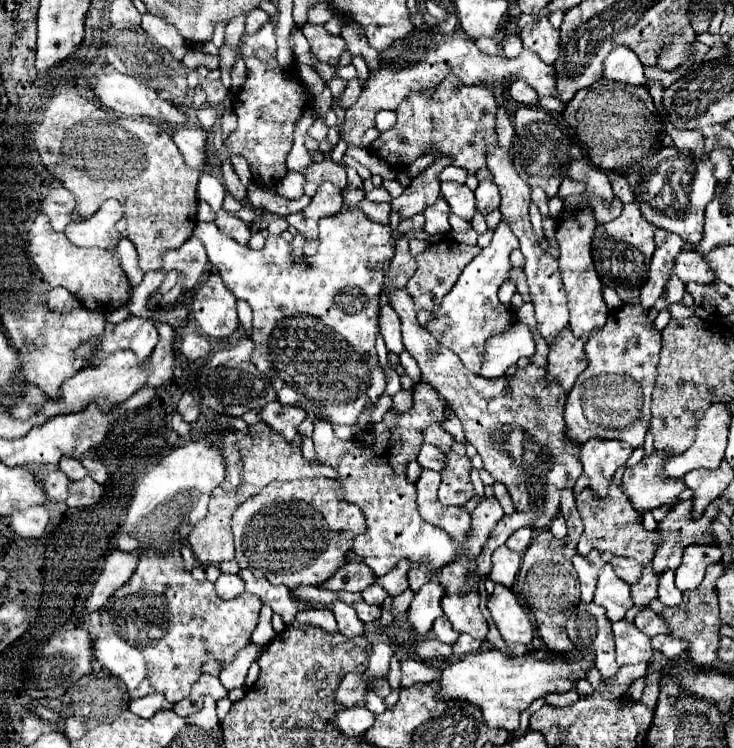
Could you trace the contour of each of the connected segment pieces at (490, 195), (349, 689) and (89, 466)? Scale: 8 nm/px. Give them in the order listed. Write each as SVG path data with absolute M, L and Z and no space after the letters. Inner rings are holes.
M487 178L483 182L479 182L477 190L475 190L475 198L477 198L477 208L483 212L483 214L489 214L493 208L499 206L499 186L495 184L493 178Z
M345 674L339 688L335 690L335 702L343 706L361 706L365 700L365 686L361 674Z
M81 458L81 464L83 464L83 468L89 472L89 476L91 476L93 480L97 480L99 484L105 484L105 480L107 480L107 470L105 470L105 466L103 466L99 460Z

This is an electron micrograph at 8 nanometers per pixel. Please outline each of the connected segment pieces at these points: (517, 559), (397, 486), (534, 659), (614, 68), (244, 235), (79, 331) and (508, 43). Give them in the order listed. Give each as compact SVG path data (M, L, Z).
M503 546L493 556L493 570L491 570L489 578L495 584L511 588L513 582L515 582L517 572L519 572L519 568L521 568L521 554L511 552L507 546Z
M419 382L415 394L417 400L413 402L411 410L399 416L387 412L385 420L371 426L361 440L337 438L331 424L323 420L315 420L315 432L311 436L315 442L317 462L331 466L339 474L335 494L359 506L365 516L367 530L365 536L355 536L353 552L363 558L363 562L373 570L375 576L387 574L403 558L411 562L423 560L429 564L429 568L441 568L443 564L455 560L457 554L467 554L475 558L481 554L495 524L503 518L503 508L497 498L483 498L471 514L471 536L465 546L459 548L453 540L449 540L447 532L431 526L419 516L415 504L415 484L407 482L405 466L409 460L415 460L415 452L419 452L419 444L423 442L421 430L433 422L441 422L445 406L443 400L439 400L439 396L435 396L435 392L431 392L423 382Z
M481 650L467 654L439 670L439 700L465 700L481 708L491 728L505 728L515 732L519 726L519 714L529 708L531 702L557 690L569 690L575 680L585 676L585 670L593 666L591 656L579 652L577 658L561 658L561 654L549 650L533 650L525 656L507 656L501 650Z
M619 46L613 48L611 54L607 56L603 64L603 74L609 80L617 82L627 82L627 84L645 84L645 74L643 74L643 64L639 64L639 58L633 50Z
M219 210L219 212L217 212L215 224L217 224L217 228L219 228L223 234L227 234L227 236L233 238L233 240L237 240L239 244L247 244L249 236L251 236L249 226L247 226L243 220L235 218L231 212L225 212L225 210Z
M33 304L21 314L3 312L1 320L7 326L7 332L23 332L23 336L9 334L9 342L21 359L19 374L27 382L39 386L49 398L59 396L59 386L63 384L63 380L71 378L85 366L83 360L75 358L75 348L81 342L87 342L91 336L103 334L105 328L105 314L91 312L83 306L77 306L71 312L55 312L49 310L45 304Z
M513 34L513 36L509 36L505 42L503 42L503 54L507 56L507 58L515 58L519 52L521 52L521 40L519 40L519 36L517 34Z

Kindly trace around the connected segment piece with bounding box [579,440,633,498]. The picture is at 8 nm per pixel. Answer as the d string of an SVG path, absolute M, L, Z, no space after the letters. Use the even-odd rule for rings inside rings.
M589 440L581 446L579 460L585 476L589 478L589 488L599 496L607 496L609 482L619 466L623 466L633 448L619 444L619 440Z

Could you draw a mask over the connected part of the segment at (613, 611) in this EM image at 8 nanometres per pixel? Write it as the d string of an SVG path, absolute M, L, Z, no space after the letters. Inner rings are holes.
M605 564L599 572L597 590L595 590L595 604L607 610L607 618L611 622L619 622L625 618L625 612L633 606L629 584L617 578L611 564Z

